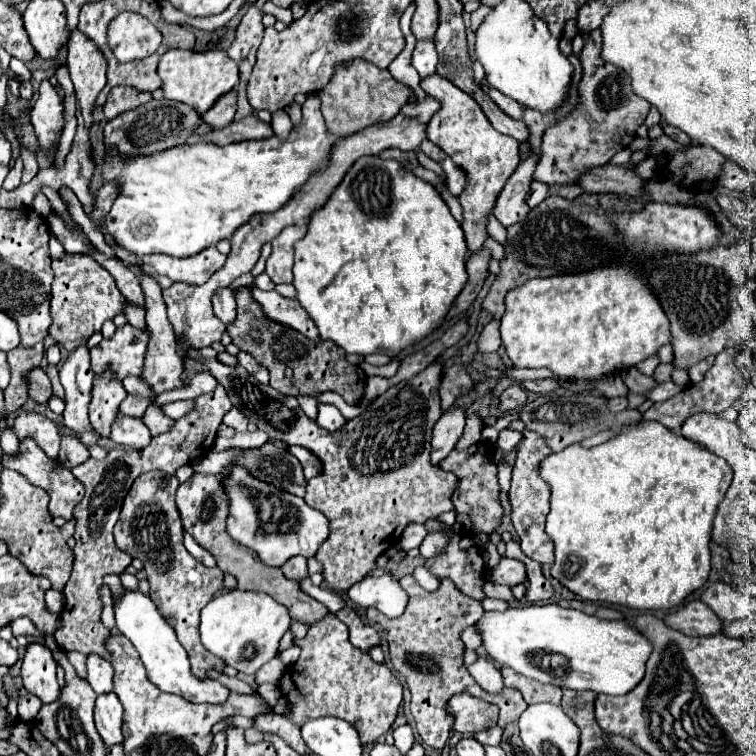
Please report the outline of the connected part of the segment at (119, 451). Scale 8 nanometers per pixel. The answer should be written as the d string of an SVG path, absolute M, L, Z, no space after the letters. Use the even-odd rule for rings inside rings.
M219 384L215 392L201 394L195 398L195 410L191 410L187 416L179 418L177 424L173 426L173 432L165 432L161 436L155 436L147 448L141 450L123 450L123 448L113 448L109 450L107 458L97 462L89 458L87 462L79 464L73 468L73 476L83 482L85 486L85 498L77 504L73 516L77 518L77 528L75 528L75 564L71 578L67 586L63 588L65 596L65 608L61 612L61 628L55 632L55 640L59 648L63 650L77 650L81 654L95 652L109 660L109 654L105 648L101 648L105 636L109 636L109 630L101 622L101 602L97 596L99 586L103 584L105 574L119 574L131 564L131 556L121 552L115 542L113 542L113 526L119 520L119 510L123 504L123 498L127 496L127 490L131 488L133 480L141 472L149 470L161 470L167 474L175 474L177 468L181 468L185 462L197 460L201 452L209 452L215 442L217 428L223 420L223 414L231 408L231 400L225 392L225 388Z

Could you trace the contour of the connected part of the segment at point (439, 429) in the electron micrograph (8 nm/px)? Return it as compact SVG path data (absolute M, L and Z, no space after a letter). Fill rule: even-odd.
M451 406L447 412L441 414L433 428L433 452L431 462L437 466L457 444L465 426L465 410L461 406Z

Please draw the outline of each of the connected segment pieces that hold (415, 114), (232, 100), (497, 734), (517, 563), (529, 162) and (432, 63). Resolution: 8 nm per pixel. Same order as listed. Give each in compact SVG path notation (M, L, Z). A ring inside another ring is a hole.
M425 98L423 102L417 102L417 104L405 104L401 108L401 114L407 116L407 118L417 118L421 124L427 124L429 118L437 112L437 100L433 98Z
M229 90L227 94L223 94L205 114L203 114L203 122L207 122L211 128L225 128L233 122L237 110L237 90Z
M493 726L493 728L489 728L489 730L485 730L485 732L477 732L477 734L473 734L473 736L475 736L475 740L481 742L481 744L499 746L499 742L501 742L501 734L503 734L503 730L501 730L499 726Z
M503 556L495 568L489 574L489 580L493 584L517 586L517 584L521 584L521 582L527 580L527 568L525 568L525 564L521 560ZM495 568L497 568L497 572L495 572Z
M531 150L525 156L525 160L519 162L517 170L513 172L513 176L507 180L505 188L501 190L497 204L493 208L493 214L497 216L497 220L503 226L511 226L515 222L521 222L529 214L531 208L525 202L525 192L529 192L529 184L533 180L533 172L537 168L537 162L539 162L539 154Z
M421 40L417 42L413 56L411 56L411 66L419 72L421 78L435 74L435 66L437 66L437 50L433 40Z

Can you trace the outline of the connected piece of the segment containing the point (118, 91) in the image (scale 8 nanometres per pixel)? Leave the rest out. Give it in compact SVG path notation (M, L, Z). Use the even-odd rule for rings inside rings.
M115 86L111 94L107 96L107 102L103 106L103 114L107 120L111 120L115 114L119 114L119 106L141 106L151 100L151 94L139 92L135 88L127 86Z

